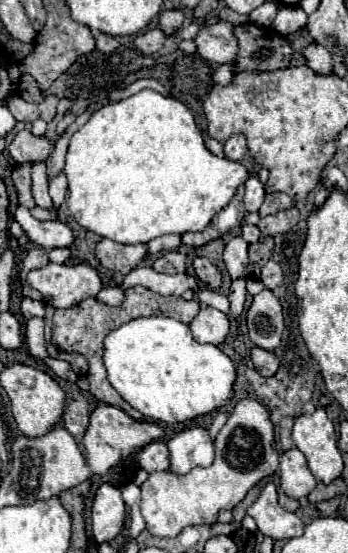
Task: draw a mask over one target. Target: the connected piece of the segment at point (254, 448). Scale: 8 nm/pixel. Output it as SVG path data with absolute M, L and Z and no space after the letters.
M254 399L236 403L232 415L216 437L216 457L210 467L194 467L186 475L160 471L152 473L142 489L142 517L152 535L176 537L188 525L210 525L220 509L232 510L260 479L278 469L274 449L274 425L268 411Z

